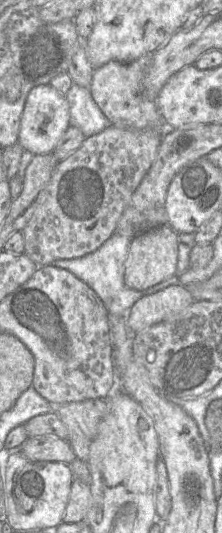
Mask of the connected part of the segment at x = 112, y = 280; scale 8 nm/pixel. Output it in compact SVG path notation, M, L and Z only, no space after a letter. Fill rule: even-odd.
M113 234L94 252L82 257L57 260L52 265L71 272L90 286L100 297L110 314L128 316L132 306L142 297L180 283L178 275L175 275L146 290L138 291L129 288L125 283L124 275L125 261L131 240L130 237Z

